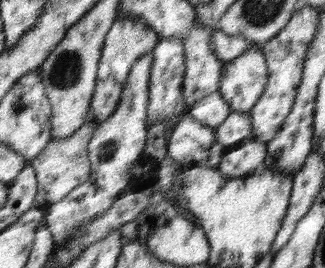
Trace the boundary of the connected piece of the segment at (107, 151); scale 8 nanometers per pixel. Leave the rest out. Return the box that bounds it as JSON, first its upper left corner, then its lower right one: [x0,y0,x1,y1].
[45,50,154,246]

